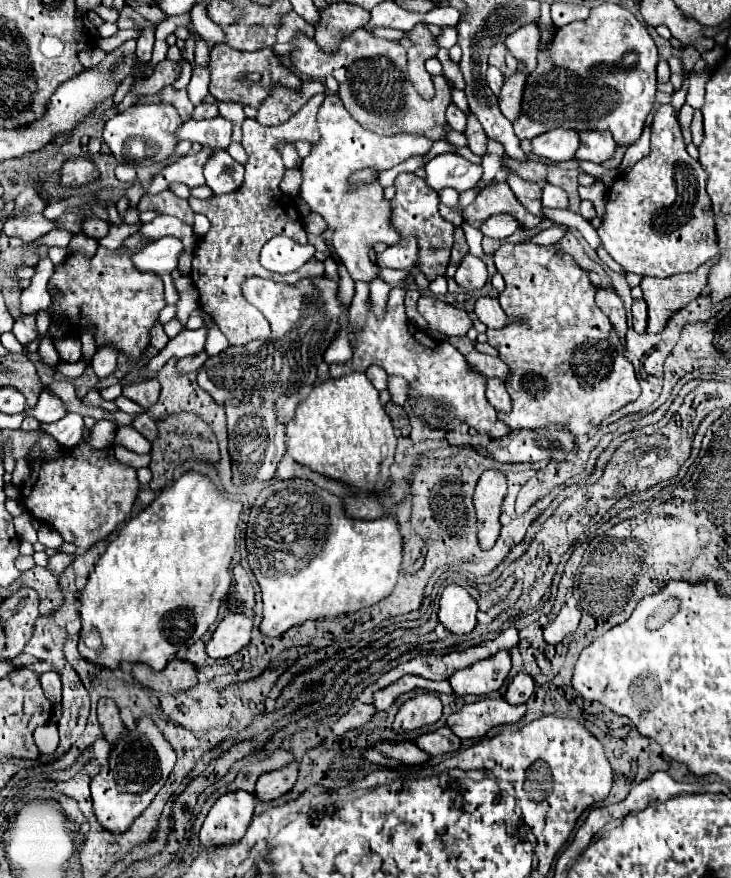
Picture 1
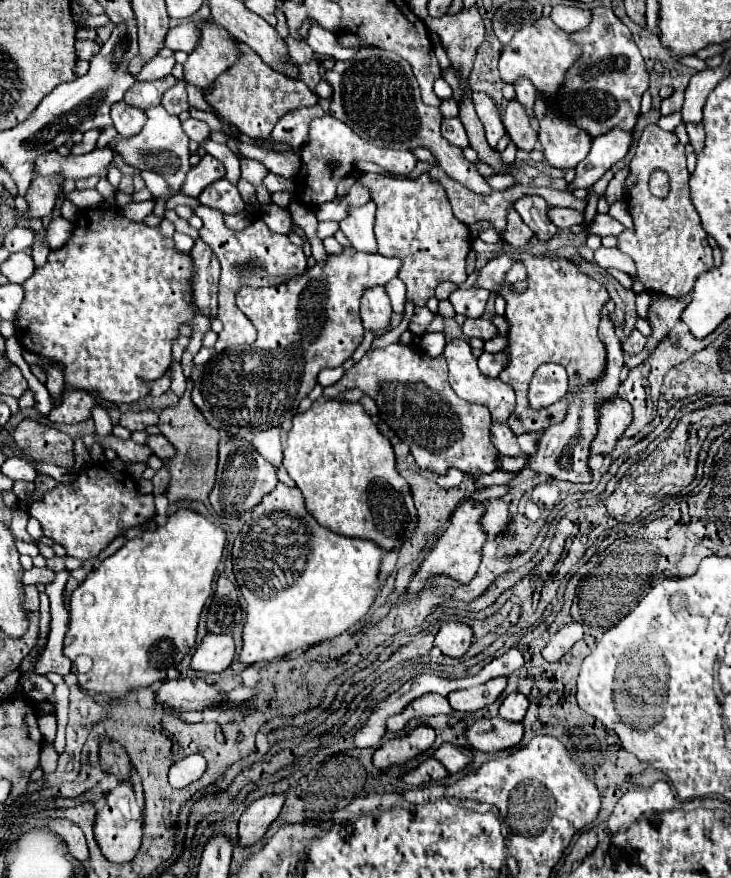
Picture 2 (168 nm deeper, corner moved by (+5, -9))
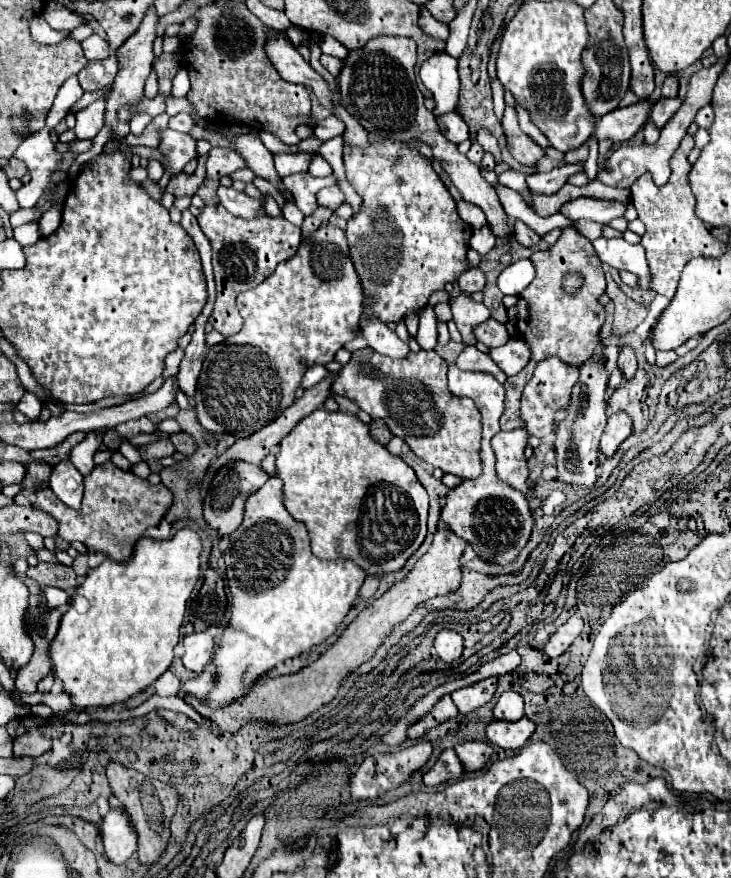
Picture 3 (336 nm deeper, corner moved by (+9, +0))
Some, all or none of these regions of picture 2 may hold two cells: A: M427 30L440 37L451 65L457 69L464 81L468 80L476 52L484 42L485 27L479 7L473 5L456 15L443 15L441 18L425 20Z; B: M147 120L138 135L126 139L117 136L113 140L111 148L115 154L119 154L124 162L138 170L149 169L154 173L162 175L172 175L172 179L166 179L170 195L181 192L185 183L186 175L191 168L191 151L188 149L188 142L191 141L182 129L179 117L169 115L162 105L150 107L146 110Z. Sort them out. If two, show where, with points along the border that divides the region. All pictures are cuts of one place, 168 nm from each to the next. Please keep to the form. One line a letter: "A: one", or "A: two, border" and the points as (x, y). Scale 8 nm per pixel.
A: one
B: one

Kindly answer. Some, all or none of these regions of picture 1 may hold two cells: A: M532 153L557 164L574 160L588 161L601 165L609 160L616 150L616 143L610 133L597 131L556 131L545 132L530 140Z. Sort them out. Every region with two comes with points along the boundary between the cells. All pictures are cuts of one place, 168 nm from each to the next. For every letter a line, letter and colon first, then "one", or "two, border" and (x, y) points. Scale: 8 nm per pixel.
A: two, border (577, 132), (577, 146), (573, 152), (574, 158)

